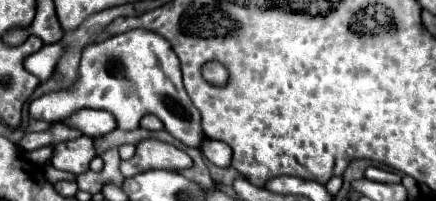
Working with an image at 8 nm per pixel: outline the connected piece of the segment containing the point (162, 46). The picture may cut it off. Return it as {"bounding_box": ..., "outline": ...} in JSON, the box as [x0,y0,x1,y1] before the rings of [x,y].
{"bounding_box":[30,30,204,148],"outline":[[[130,30],[116,34],[104,42],[86,46],[81,53],[76,82],[64,90],[48,92],[32,100],[30,116],[54,124],[70,118],[82,108],[112,112],[117,127],[125,131],[137,128],[144,114],[154,114],[164,122],[164,128],[182,144],[200,148],[204,140],[200,112],[182,86],[178,56],[162,36],[148,30]]]}

